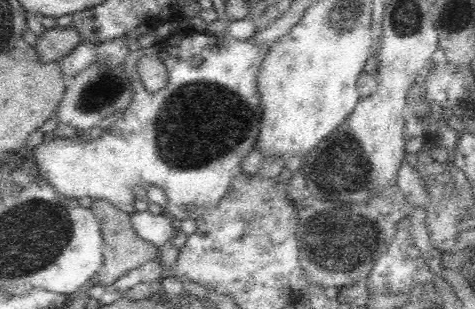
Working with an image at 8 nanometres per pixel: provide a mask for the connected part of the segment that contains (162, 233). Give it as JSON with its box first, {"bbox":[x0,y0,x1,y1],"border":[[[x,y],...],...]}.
{"bbox":[130,211,176,248],"border":[[[134,211],[130,215],[130,223],[138,233],[142,240],[151,242],[157,248],[162,244],[171,242],[171,239],[176,235],[174,228],[174,220],[170,220],[170,215],[165,212],[160,214],[152,214],[150,211]]]}

